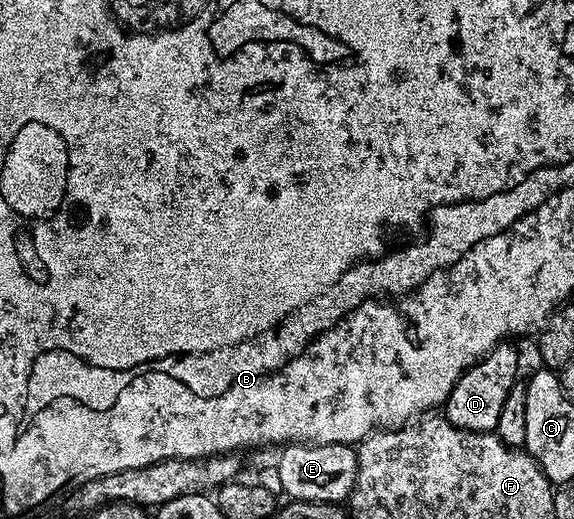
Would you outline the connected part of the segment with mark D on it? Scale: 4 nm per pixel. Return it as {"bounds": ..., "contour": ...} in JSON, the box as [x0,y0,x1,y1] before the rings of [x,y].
{"bounds":[442,343,520,432],"contour":[[[515,343],[495,344],[476,364],[466,369],[462,378],[458,378],[442,405],[442,415],[454,426],[475,432],[496,431],[498,414],[502,414],[502,402],[506,402],[506,394],[510,394],[518,382],[519,376],[516,375],[520,372],[520,352],[512,344]]]}

